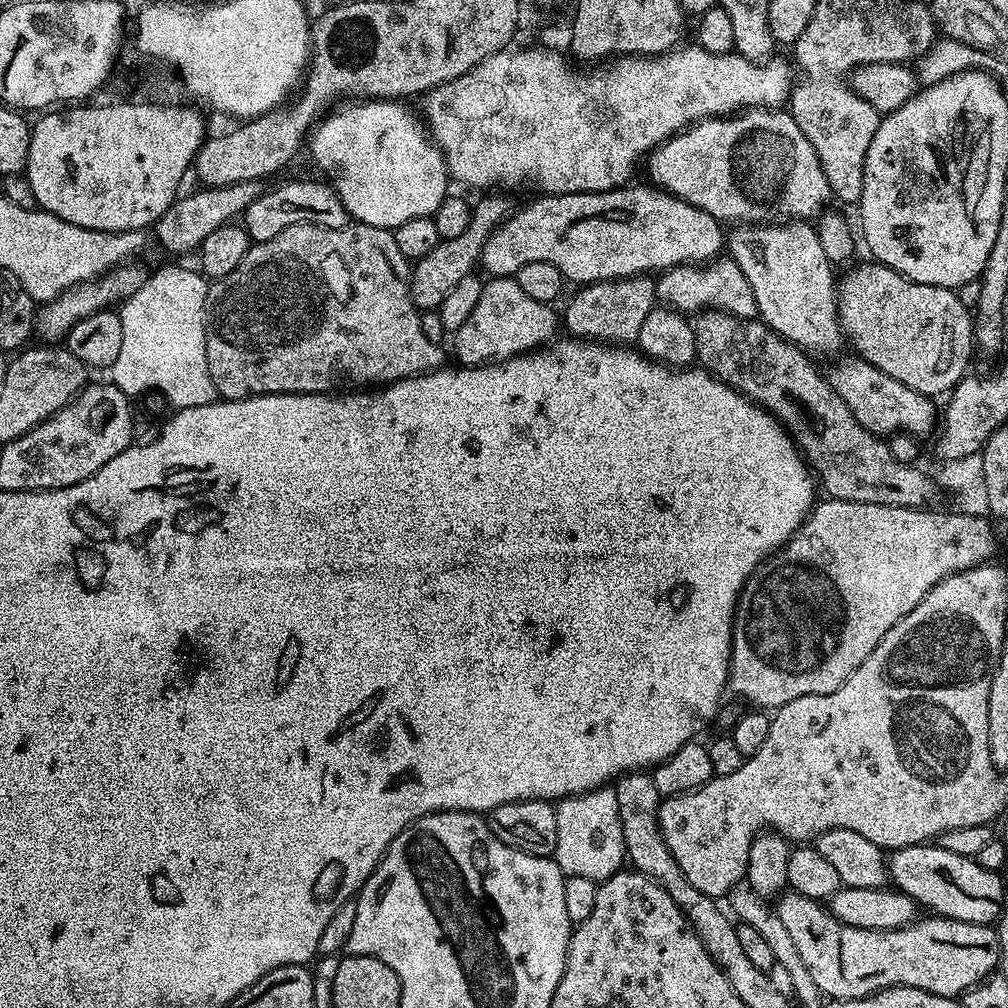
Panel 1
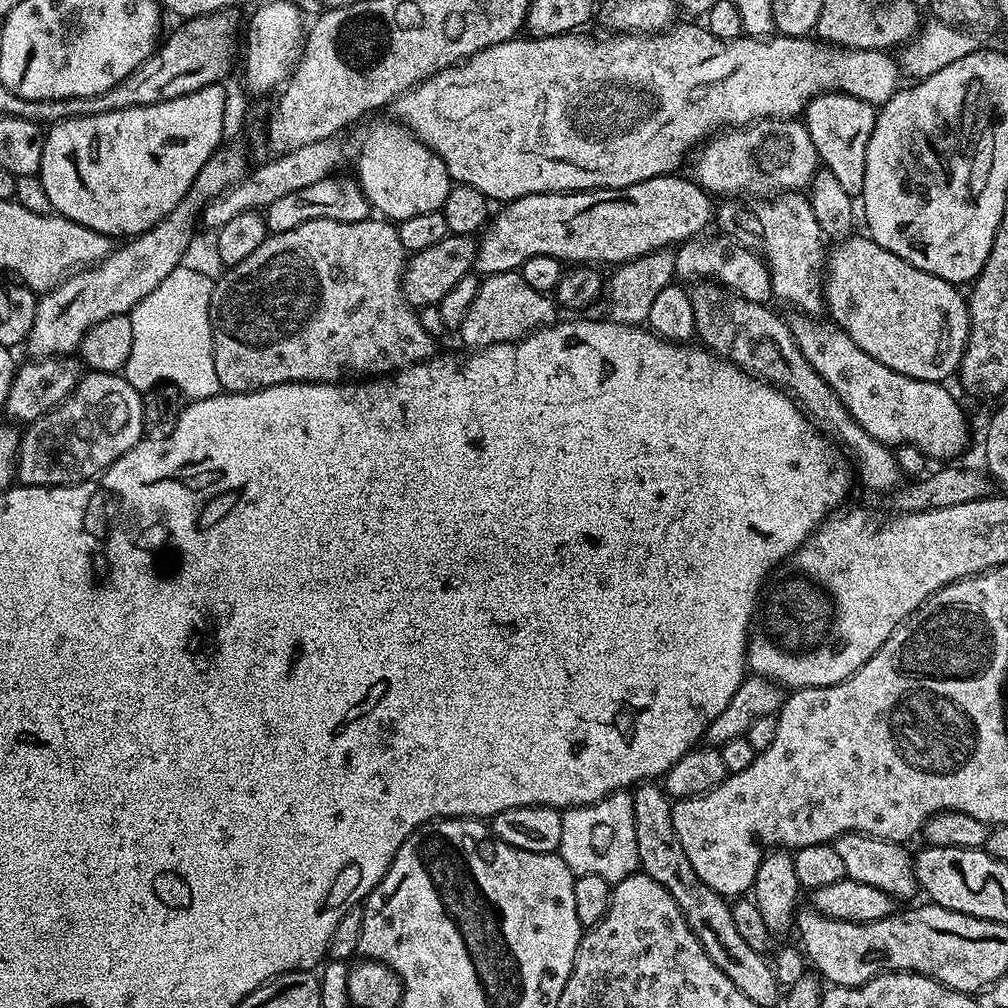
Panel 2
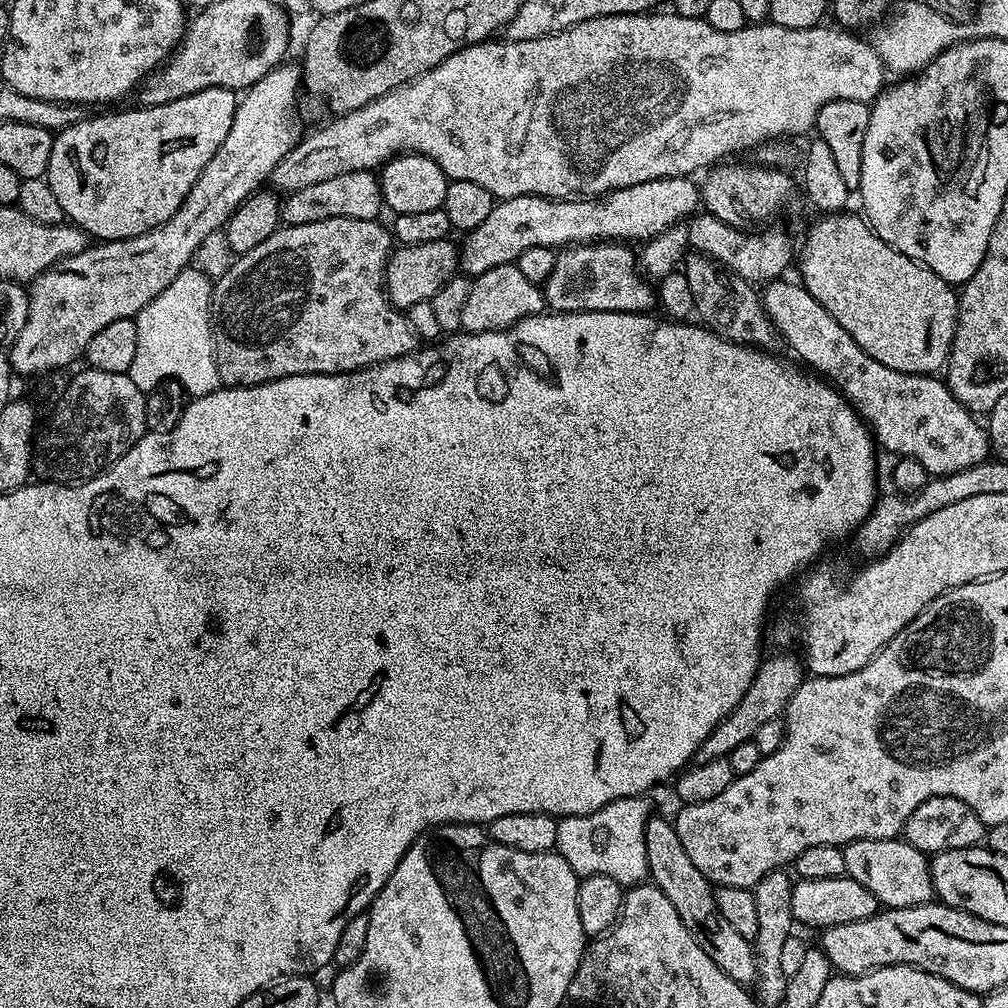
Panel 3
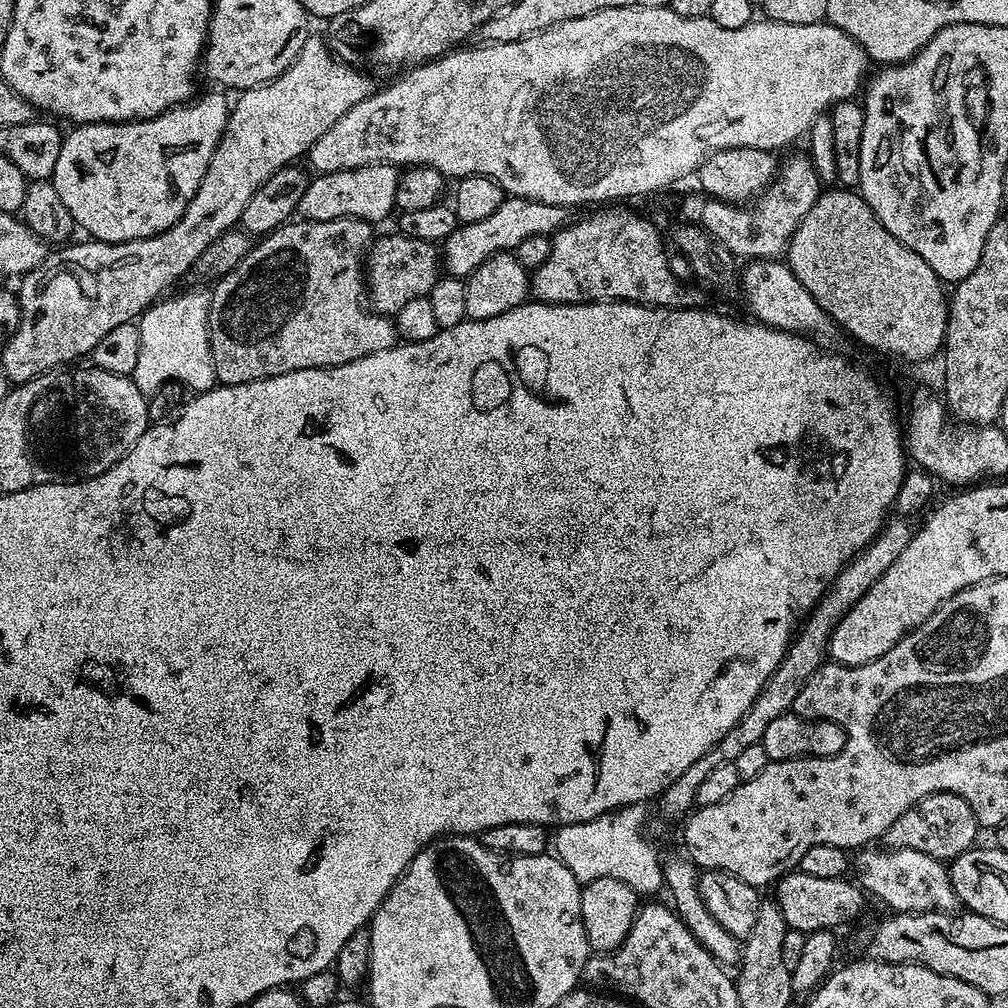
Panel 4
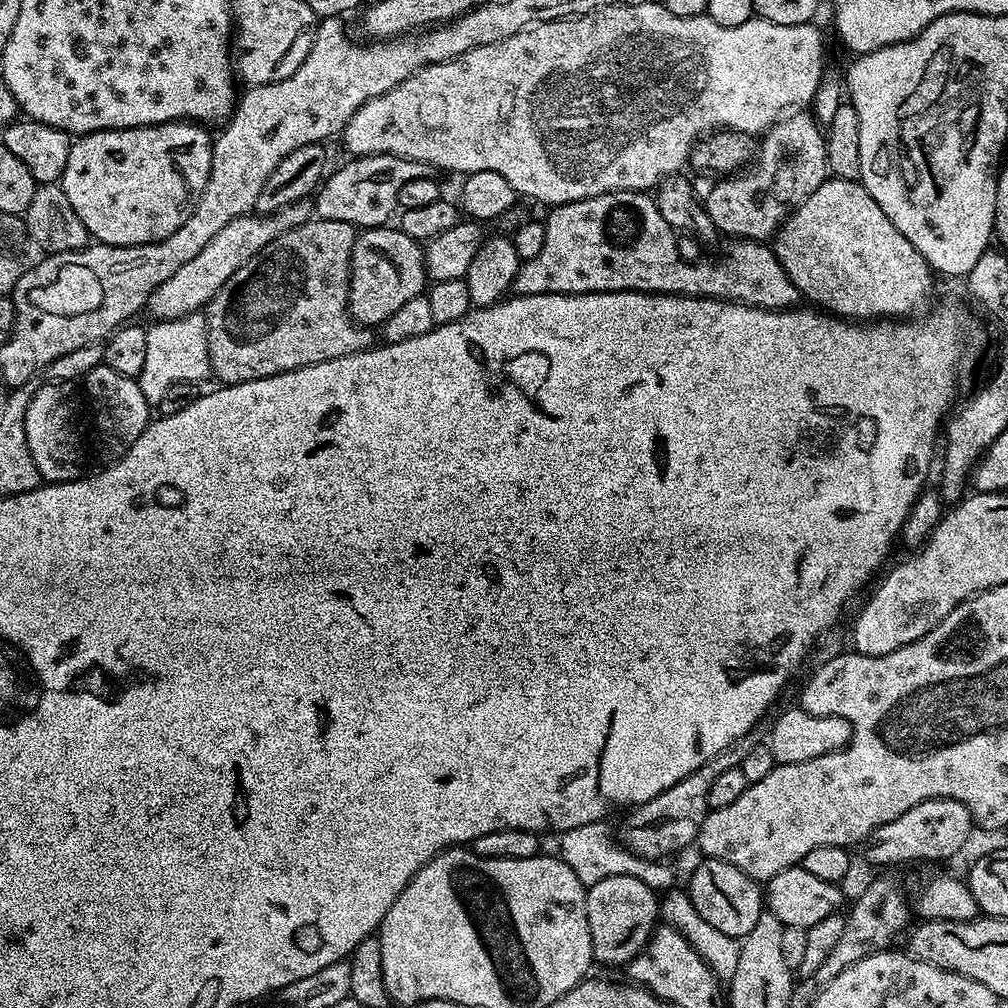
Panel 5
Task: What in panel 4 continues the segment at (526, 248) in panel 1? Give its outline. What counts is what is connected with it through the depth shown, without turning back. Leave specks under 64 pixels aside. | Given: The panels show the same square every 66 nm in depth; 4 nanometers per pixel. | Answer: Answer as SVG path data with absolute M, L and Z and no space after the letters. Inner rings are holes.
M521 196L505 198L502 206L494 210L479 222L460 224L450 238L446 238L442 245L442 268L449 276L467 278L471 272L478 270L486 258L499 252L510 252L516 249L518 242L531 236L552 236L560 231L566 223L565 209L553 204L543 204L533 200L524 200Z

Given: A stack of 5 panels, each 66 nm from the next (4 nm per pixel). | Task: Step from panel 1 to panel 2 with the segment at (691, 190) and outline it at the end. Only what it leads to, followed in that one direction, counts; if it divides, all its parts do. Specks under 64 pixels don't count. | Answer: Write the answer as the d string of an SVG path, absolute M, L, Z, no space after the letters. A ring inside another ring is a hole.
M769 118L713 135L698 151L693 173L711 195L768 198L809 187L819 167L819 156L808 129L792 118Z

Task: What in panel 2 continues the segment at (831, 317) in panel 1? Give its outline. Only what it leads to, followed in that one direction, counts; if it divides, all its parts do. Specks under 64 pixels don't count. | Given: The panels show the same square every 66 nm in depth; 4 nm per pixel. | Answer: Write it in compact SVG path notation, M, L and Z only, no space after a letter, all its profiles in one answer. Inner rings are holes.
M787 191L783 194L777 195L775 198L760 198L755 201L756 204L751 208L748 204L743 204L745 202L740 198L728 198L725 199L724 205L717 207L714 212L714 220L718 225L720 223L719 231L723 233L723 235L731 238L735 243L739 244L741 248L751 248L753 252L759 254L766 261L768 266L768 271L772 273L772 294L773 297L778 301L785 300L788 304L793 304L793 309L799 310L804 314L816 314L825 307L824 303L824 285L822 283L822 273L826 268L826 248L824 252L824 244L826 244L825 237L822 235L821 230L819 228L818 220L814 216L814 210L811 209L811 202L807 195L804 195L801 191Z

